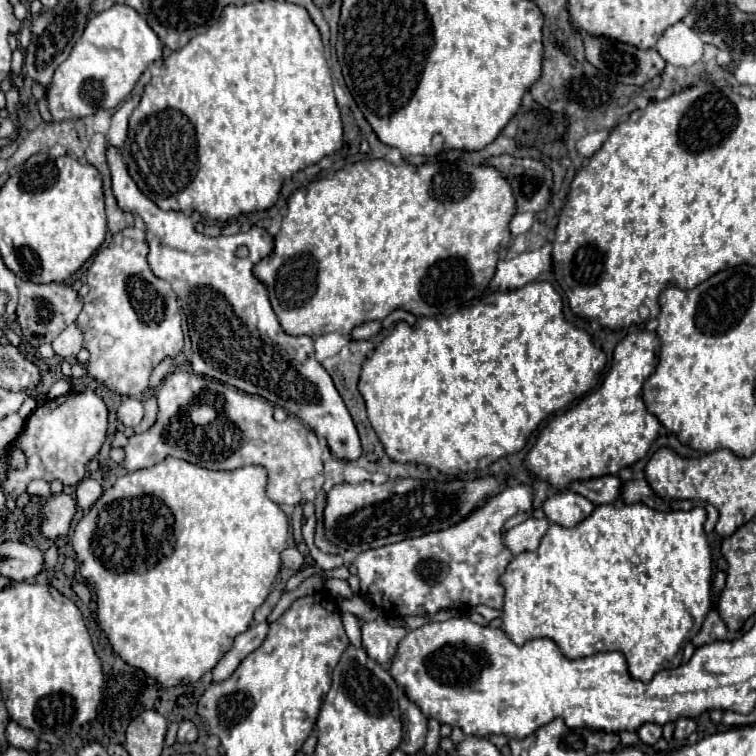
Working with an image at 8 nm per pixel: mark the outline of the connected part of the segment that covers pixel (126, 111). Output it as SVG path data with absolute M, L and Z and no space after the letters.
M135 96L135 98L129 98L127 102L123 102L121 108L117 108L117 112L111 118L111 128L107 132L107 144L117 146L117 148L123 146L123 142L127 140L127 120L129 120L133 108L137 106L137 102L139 102L139 98Z

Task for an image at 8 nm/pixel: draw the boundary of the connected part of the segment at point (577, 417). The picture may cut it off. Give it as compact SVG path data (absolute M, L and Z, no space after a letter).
M641 330L627 334L613 352L613 364L603 384L581 398L575 406L549 420L527 454L525 466L551 486L567 488L577 480L617 474L621 468L641 460L661 428L661 422L647 412L641 398L643 382L655 368L659 346L661 342L657 332Z

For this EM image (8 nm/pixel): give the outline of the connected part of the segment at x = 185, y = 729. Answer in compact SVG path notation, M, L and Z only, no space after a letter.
M185 720L179 724L179 732L177 732L177 742L179 744L191 744L197 740L197 726L191 720Z

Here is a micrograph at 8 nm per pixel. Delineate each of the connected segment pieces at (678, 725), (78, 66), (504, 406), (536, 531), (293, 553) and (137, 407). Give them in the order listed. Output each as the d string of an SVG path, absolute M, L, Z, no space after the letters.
M679 718L675 722L675 732L673 732L673 738L675 740L685 740L693 730L695 730L695 720L693 718Z
M115 4L99 12L87 22L85 32L69 58L55 70L53 84L47 90L53 120L91 116L99 108L117 108L119 102L131 94L147 64L161 56L163 42L135 8Z
M545 280L531 282L519 290L511 292L493 292L485 296L479 304L463 308L455 312L453 316L445 320L433 320L433 318L421 318L415 322L415 326L409 326L407 322L399 322L393 332L377 346L371 358L365 360L359 380L359 392L365 398L367 404L367 416L379 436L379 440L385 446L385 452L397 460L397 462L421 462L429 468L437 468L443 474L459 474L459 472L471 472L479 468L487 468L501 456L519 452L531 434L537 430L537 426L551 414L559 412L567 404L575 402L589 390L593 390L599 384L601 372L607 364L607 356L601 348L597 348L591 340L591 336L585 330L579 330L575 324L571 324L563 314L563 298L557 294L553 284Z
M527 518L523 524L511 528L505 534L505 544L515 556L525 550L537 550L547 528L549 528L549 522L545 518Z
M287 548L281 554L281 560L283 560L283 566L299 566L301 568L305 564L305 560L297 548Z
M125 396L121 400L121 406L117 410L117 420L125 426L137 426L143 418L143 404L137 398L129 398Z

